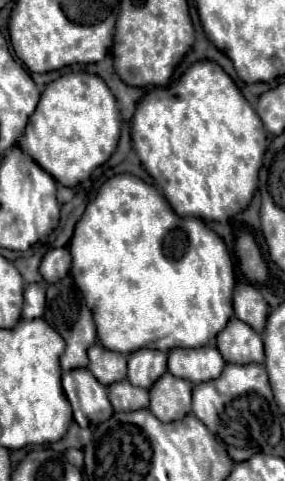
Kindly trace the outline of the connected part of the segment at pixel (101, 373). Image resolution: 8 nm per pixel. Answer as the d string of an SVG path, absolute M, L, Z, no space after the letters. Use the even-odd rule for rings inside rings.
M101 343L89 347L89 371L103 385L111 385L127 377L127 357L105 349Z

